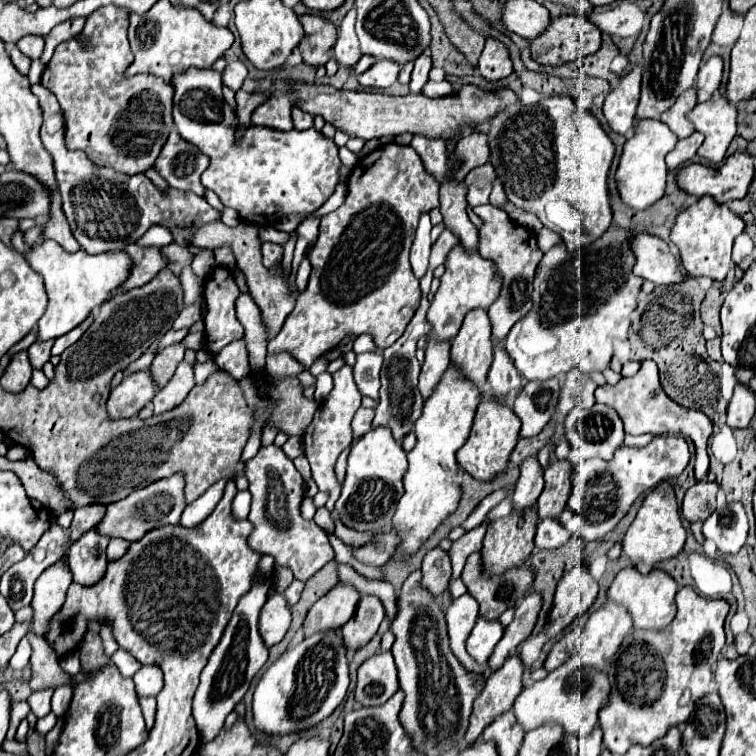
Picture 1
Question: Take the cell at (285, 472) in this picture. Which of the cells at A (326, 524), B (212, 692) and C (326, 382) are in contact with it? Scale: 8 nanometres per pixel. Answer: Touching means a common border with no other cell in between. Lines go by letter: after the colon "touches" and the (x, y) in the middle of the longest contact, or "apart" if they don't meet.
A: touches (319, 527)
B: touches (269, 556)
C: apart

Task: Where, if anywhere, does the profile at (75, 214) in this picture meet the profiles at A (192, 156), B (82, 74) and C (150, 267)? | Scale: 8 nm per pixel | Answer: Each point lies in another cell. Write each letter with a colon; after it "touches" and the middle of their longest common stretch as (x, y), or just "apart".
A: touches (187, 192)
B: touches (77, 149)
C: touches (166, 258)

